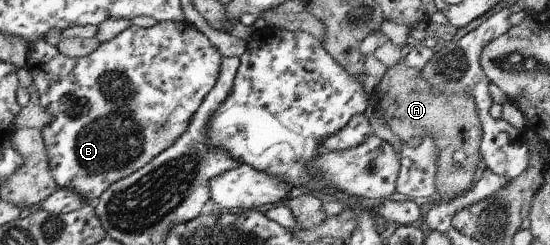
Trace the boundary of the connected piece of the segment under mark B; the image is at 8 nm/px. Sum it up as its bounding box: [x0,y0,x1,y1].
[25,21,223,207]

